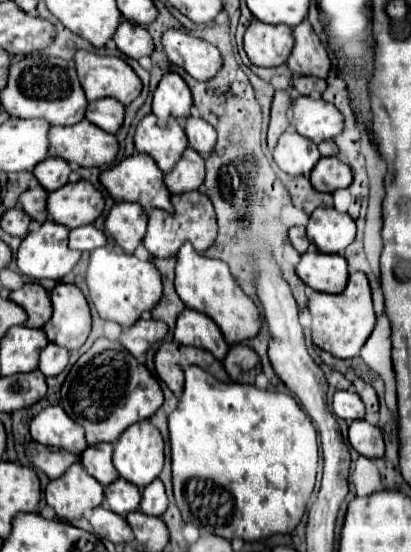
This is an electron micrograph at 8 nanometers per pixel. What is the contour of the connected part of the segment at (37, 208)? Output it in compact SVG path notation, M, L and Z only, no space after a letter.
M35 186L35 188L29 188L27 192L21 194L19 198L23 210L35 220L35 222L45 222L47 220L47 192L41 188L41 186Z

